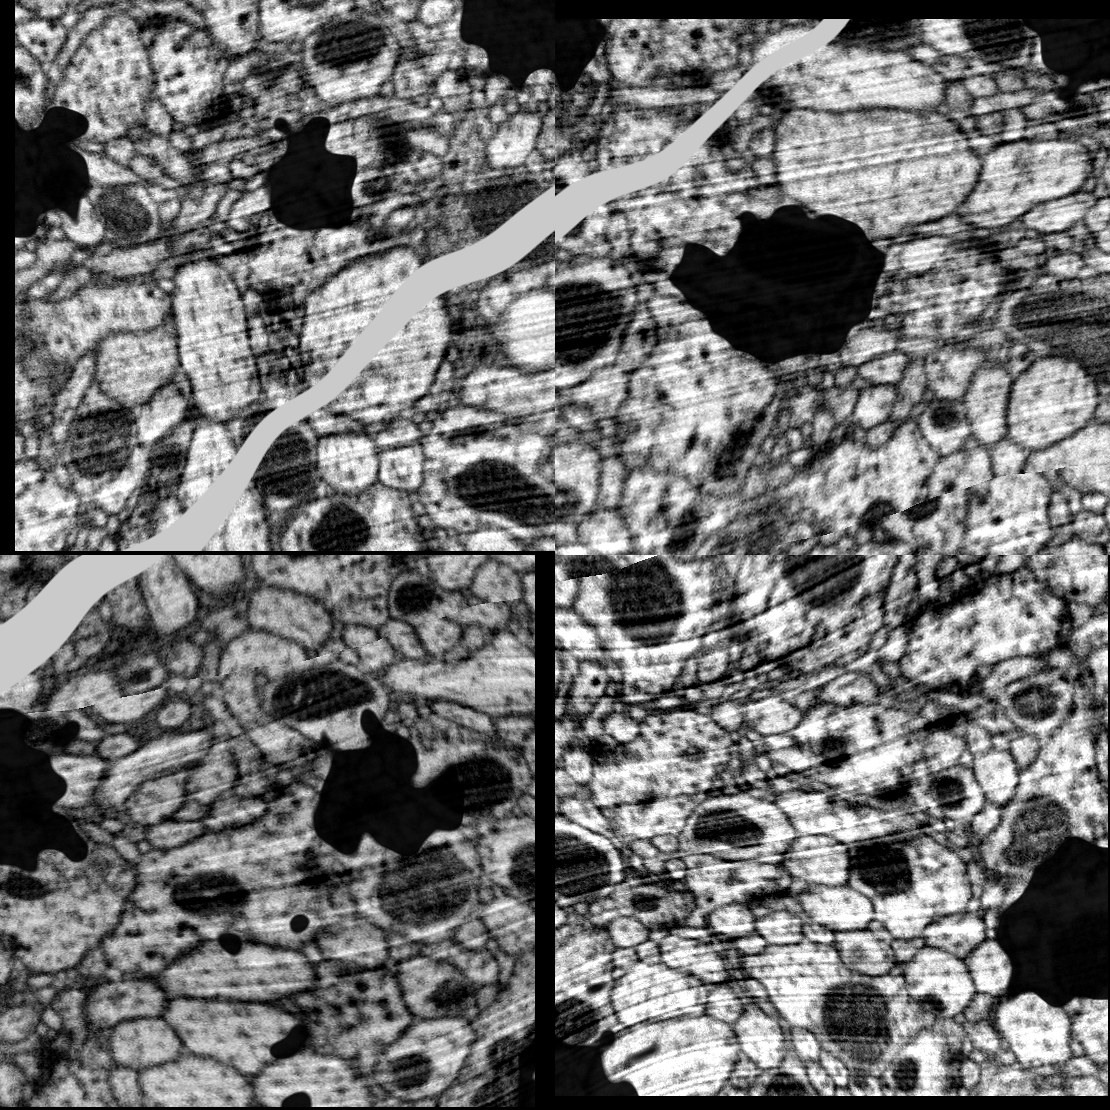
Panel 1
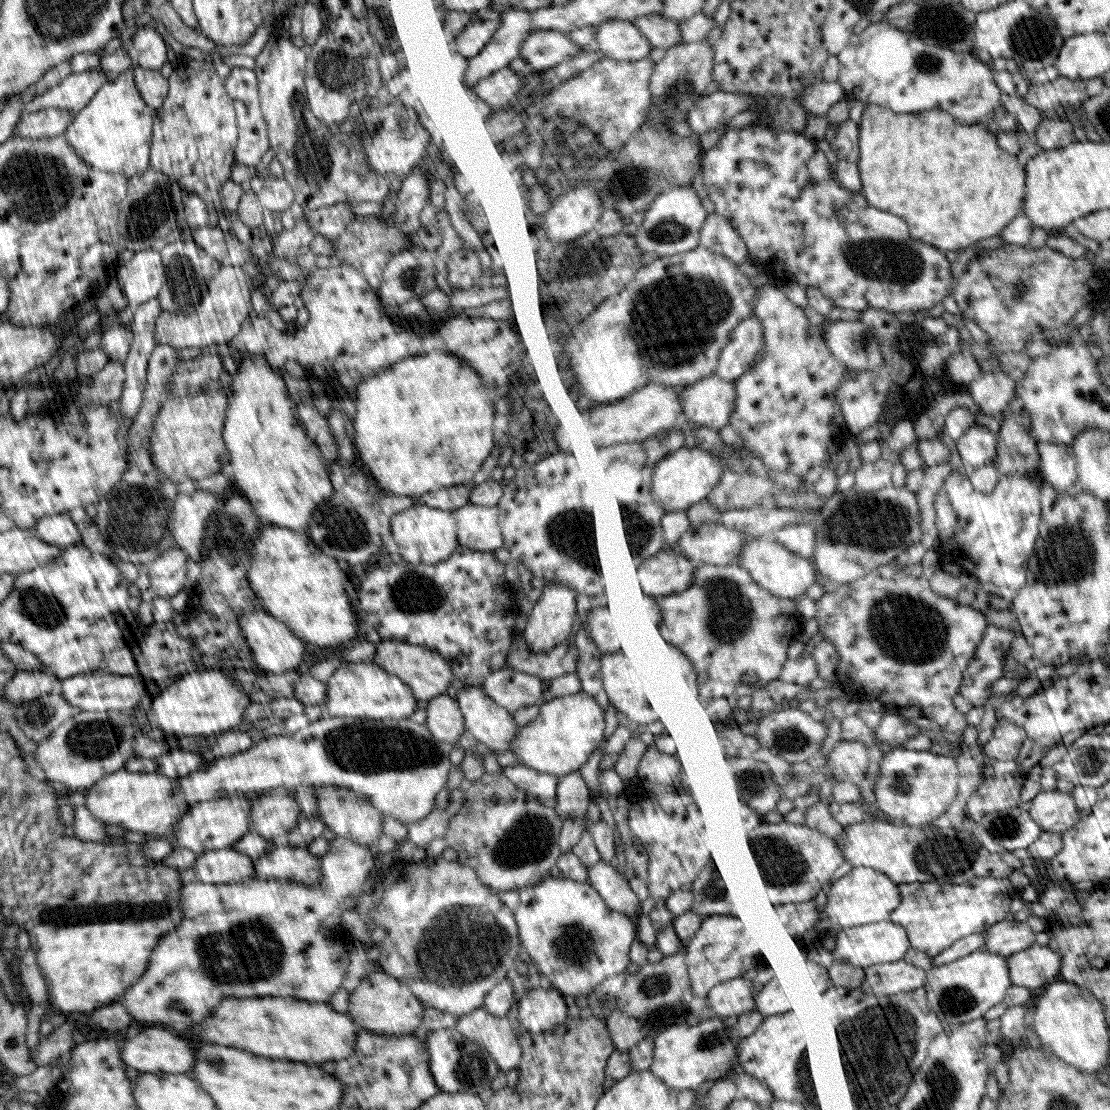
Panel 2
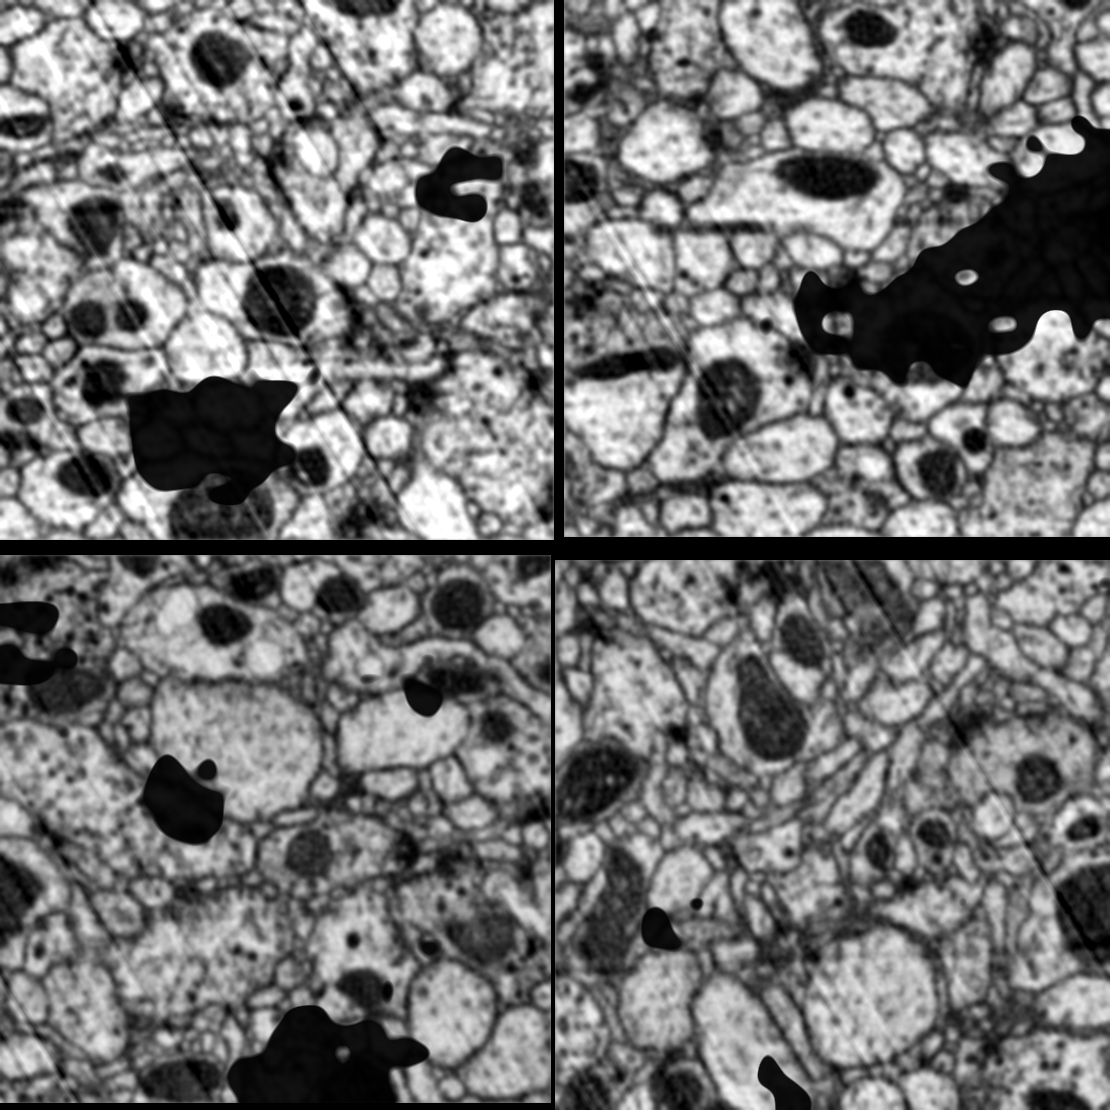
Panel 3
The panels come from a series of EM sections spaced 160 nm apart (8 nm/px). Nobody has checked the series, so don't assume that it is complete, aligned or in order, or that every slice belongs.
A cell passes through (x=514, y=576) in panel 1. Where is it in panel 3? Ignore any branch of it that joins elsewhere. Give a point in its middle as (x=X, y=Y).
(x=1106, y=60)

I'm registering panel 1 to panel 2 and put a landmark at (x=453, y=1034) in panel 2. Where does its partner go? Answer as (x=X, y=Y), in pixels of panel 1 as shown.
(x=439, y=964)

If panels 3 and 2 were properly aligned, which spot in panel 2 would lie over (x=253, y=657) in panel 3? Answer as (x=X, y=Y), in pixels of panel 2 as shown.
(x=958, y=102)

